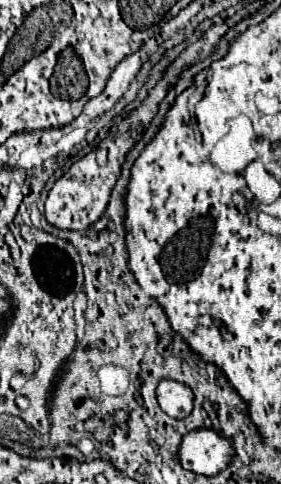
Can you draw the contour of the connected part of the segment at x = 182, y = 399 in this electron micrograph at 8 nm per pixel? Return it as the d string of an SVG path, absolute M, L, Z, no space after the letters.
M171 379L160 380L156 396L160 408L168 414L168 416L176 419L184 419L194 406L194 394L190 390L190 386L175 382Z

